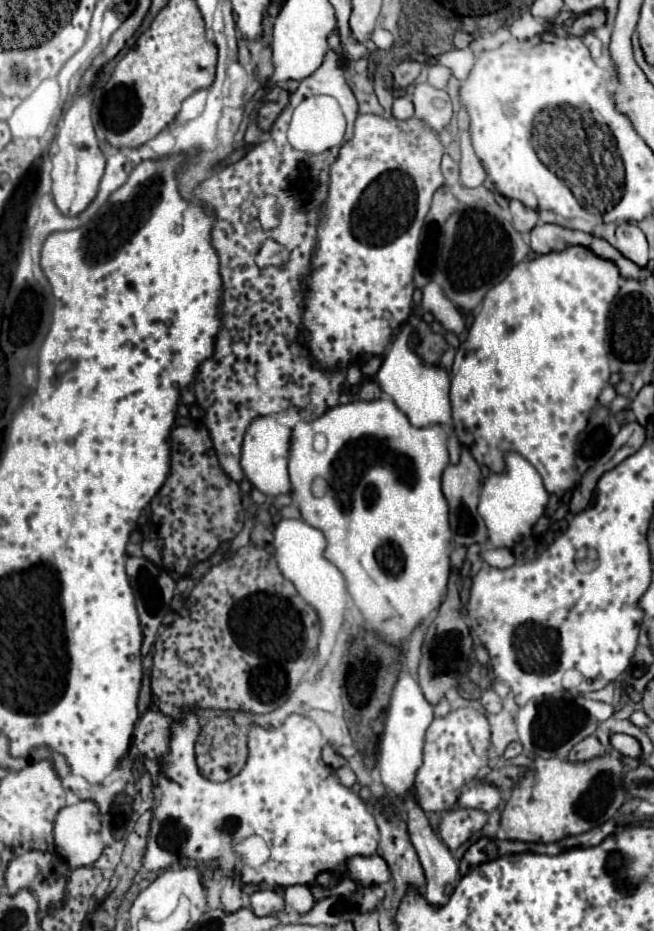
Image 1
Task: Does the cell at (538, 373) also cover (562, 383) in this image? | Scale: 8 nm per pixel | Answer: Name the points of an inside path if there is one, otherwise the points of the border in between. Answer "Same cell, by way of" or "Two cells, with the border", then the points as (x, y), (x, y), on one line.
Same cell, by way of (550, 377)

